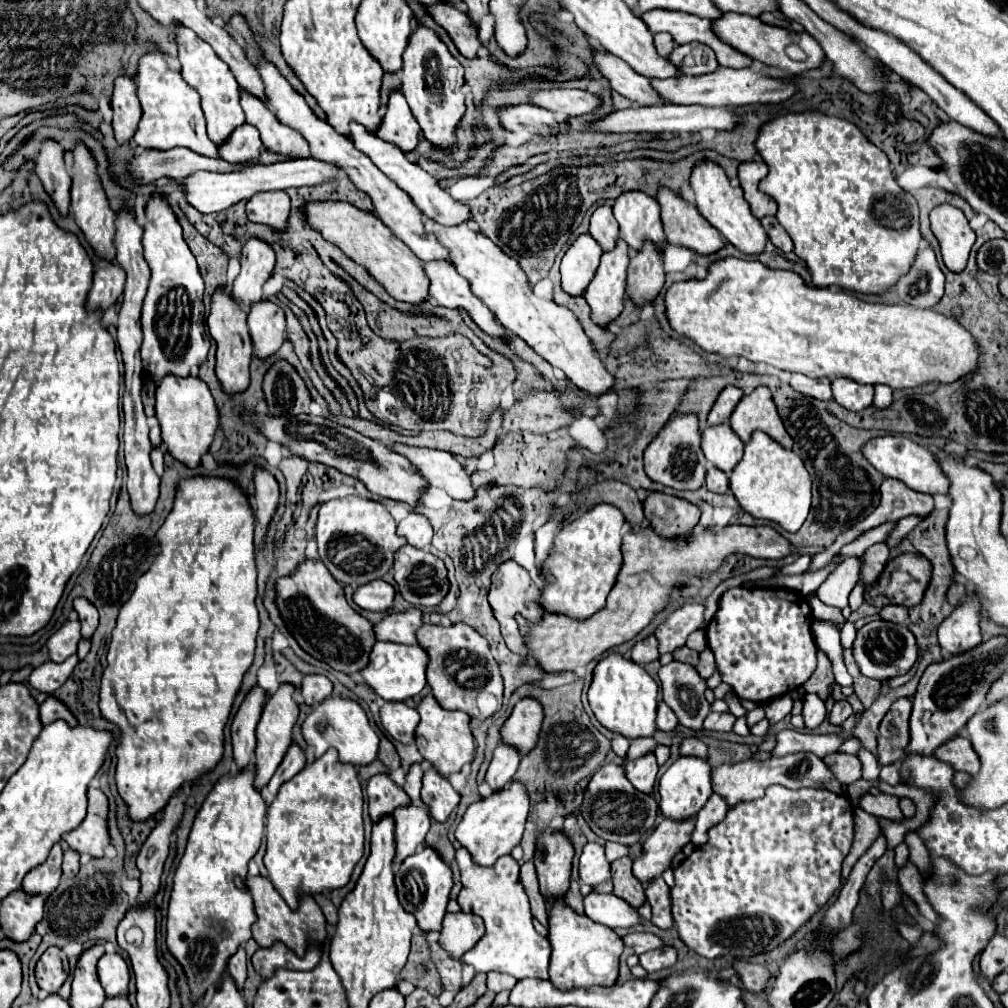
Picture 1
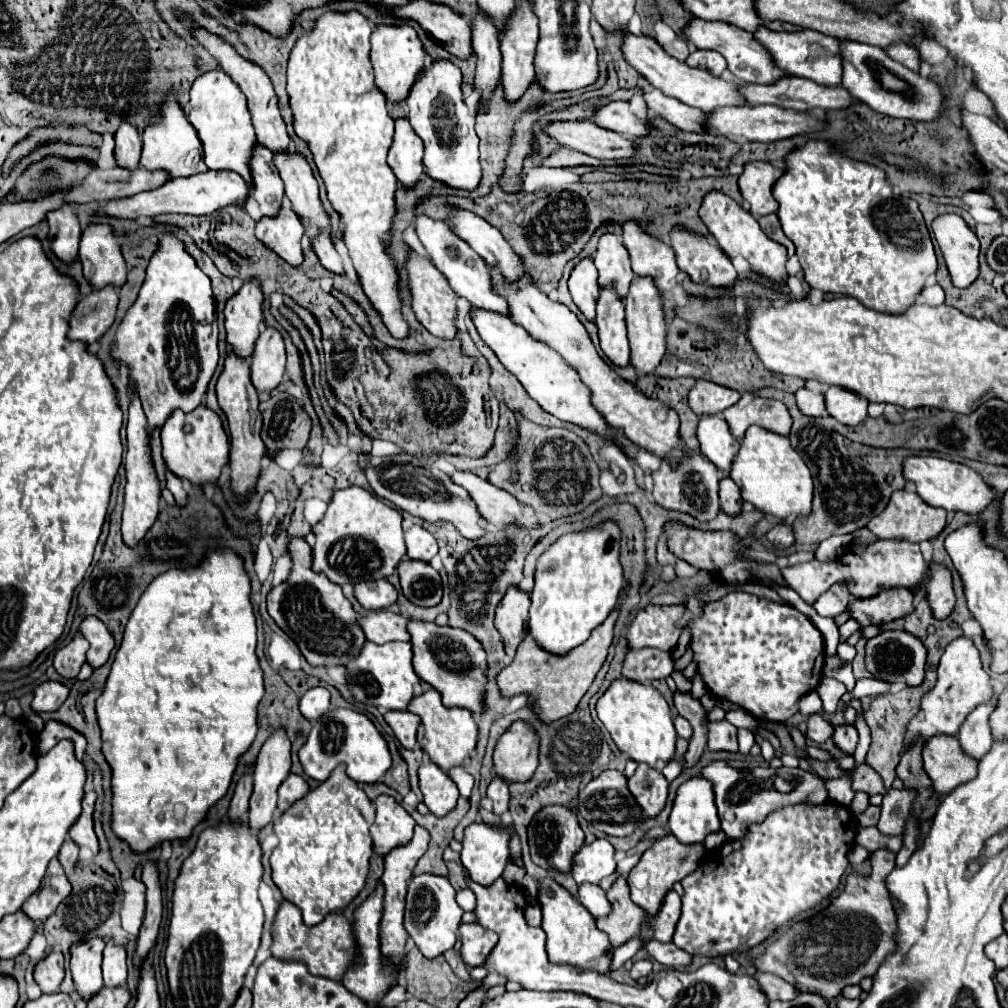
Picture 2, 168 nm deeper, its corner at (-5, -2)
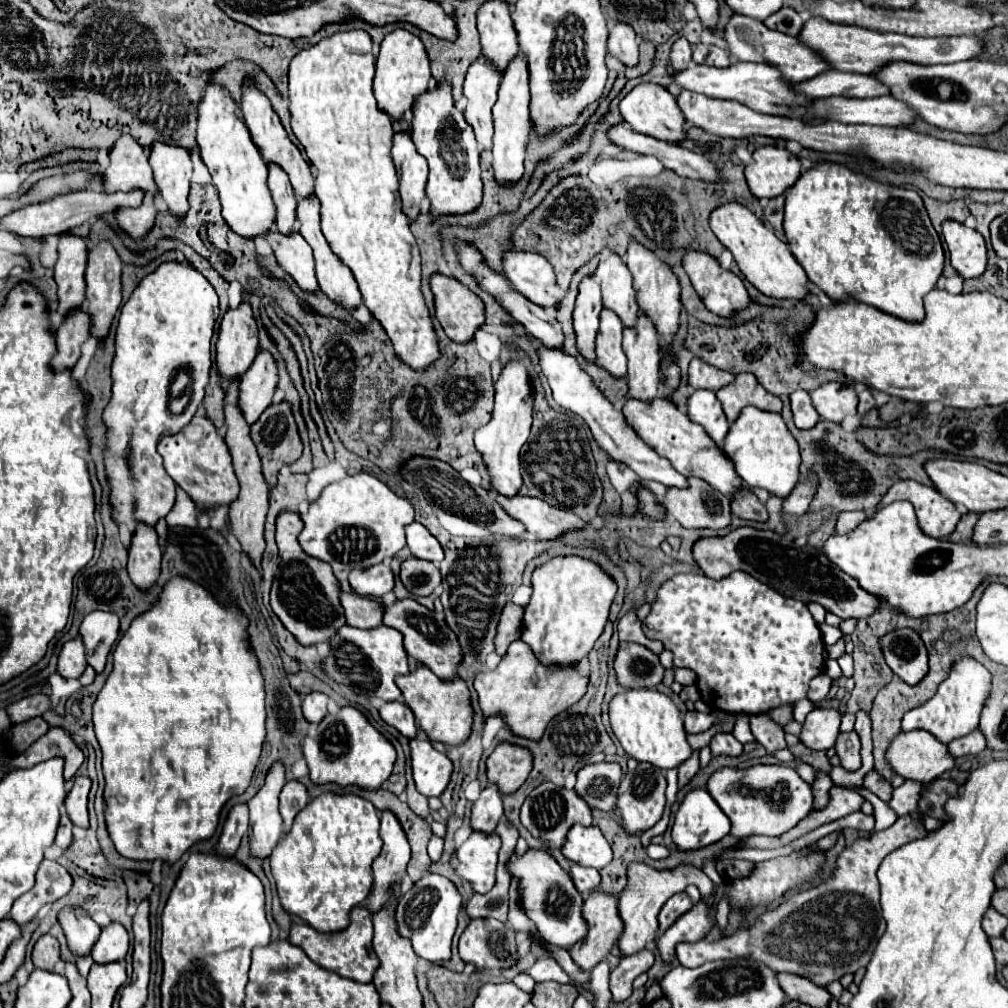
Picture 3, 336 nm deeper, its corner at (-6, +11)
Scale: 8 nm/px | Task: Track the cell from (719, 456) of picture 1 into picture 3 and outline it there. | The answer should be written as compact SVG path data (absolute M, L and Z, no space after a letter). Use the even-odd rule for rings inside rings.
M698 389L688 397L688 417L702 425L706 429L706 433L718 443L722 445L722 439L726 437L728 431L728 421L726 415L722 411L722 405L716 399L716 393L706 391L706 389Z

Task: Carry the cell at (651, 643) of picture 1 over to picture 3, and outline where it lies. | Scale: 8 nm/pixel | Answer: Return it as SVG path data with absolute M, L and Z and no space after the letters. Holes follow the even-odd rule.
M620 643L614 671L618 685L624 689L652 689L664 677L660 659L638 643Z

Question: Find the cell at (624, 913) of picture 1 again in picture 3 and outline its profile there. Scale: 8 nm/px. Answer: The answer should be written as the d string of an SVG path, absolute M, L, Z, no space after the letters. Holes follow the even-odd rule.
M572 865L570 867L570 877L572 877L578 891L592 891L594 887L598 887L598 869Z

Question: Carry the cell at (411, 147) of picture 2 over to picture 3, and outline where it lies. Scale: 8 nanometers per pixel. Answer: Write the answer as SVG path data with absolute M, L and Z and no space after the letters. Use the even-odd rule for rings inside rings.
M396 133L394 147L392 147L392 161L396 165L398 179L400 179L398 191L402 199L402 211L412 223L416 221L424 201L424 189L428 181L426 159L418 155L408 133Z

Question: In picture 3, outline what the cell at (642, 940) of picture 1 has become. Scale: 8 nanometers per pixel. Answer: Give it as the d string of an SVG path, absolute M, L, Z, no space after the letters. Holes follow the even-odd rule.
M904 815L884 831L874 831L870 837L858 837L838 855L836 867L826 881L790 895L780 905L762 913L748 929L738 929L718 941L700 939L694 943L680 943L676 947L680 965L700 967L706 961L716 959L754 957L768 967L774 967L774 971L796 973L814 981L818 987L840 979L844 973L866 967L880 935L886 931L878 907L880 887L876 871L888 853L912 839L922 839L924 835L926 829L914 817Z

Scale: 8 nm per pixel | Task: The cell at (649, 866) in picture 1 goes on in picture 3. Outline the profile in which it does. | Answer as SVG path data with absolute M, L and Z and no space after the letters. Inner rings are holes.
M632 863L630 865L630 891L624 891L618 899L618 915L624 923L624 929L616 941L622 957L634 955L642 951L644 947L650 947L652 941L658 935L658 911L662 905L688 885L696 885L702 901L706 907L714 907L714 883L706 877L706 873L698 871L696 867L676 867L674 871L656 871L644 863Z

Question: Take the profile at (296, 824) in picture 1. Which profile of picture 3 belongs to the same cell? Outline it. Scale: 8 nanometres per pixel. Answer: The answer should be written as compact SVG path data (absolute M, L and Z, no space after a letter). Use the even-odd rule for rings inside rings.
M334 793L312 799L270 857L282 909L316 931L336 933L348 927L350 911L368 897L372 887L372 861L382 849L378 827L378 811L366 799Z

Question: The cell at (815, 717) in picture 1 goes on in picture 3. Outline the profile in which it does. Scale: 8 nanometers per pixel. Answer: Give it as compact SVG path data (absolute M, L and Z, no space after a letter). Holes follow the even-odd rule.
M814 709L802 725L800 741L812 751L828 751L836 745L836 737L840 733L840 717L842 715L836 709Z

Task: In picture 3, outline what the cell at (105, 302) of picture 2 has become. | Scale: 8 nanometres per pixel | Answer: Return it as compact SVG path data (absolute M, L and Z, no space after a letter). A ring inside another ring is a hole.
M74 311L56 331L56 355L50 361L54 371L72 369L80 357L80 345L90 337L86 331L86 313Z

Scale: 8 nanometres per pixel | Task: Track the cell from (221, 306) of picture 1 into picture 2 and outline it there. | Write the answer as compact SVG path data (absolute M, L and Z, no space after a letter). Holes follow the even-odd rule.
M227 348L227 358L223 372L217 380L217 400L223 412L227 414L229 420L229 430L231 430L231 488L233 492L241 498L245 496L253 486L255 480L261 472L261 456L265 452L265 444L261 440L261 410L259 410L259 394L251 382L251 368L249 360L235 356L231 348Z

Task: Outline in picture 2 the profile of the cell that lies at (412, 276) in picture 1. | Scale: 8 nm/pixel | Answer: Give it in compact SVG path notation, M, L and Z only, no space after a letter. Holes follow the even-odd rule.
M411 250L407 252L407 262L405 262L405 270L407 270L407 280L409 280L409 292L413 296L413 312L417 316L417 320L435 336L439 338L453 338L457 334L457 328L453 324L453 318L457 314L457 294L449 288L449 282L441 276L441 272L437 272L437 268L419 252Z

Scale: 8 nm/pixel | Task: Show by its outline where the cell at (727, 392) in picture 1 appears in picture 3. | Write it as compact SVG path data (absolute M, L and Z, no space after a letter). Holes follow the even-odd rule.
M694 357L690 361L690 369L688 369L688 385L692 389L710 389L710 391L718 391L724 385L728 385L734 379L732 373L716 369L708 363L704 363L702 359Z

